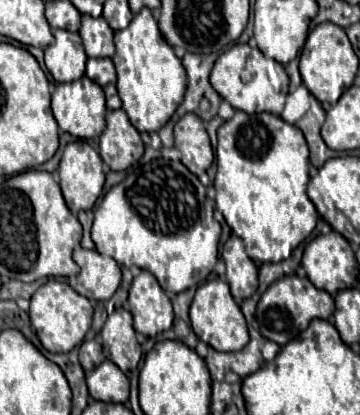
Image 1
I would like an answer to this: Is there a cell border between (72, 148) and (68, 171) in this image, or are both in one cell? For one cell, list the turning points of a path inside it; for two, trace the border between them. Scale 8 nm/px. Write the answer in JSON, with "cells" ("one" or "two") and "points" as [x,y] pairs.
{"cells":"one","points":[[68,165]]}

